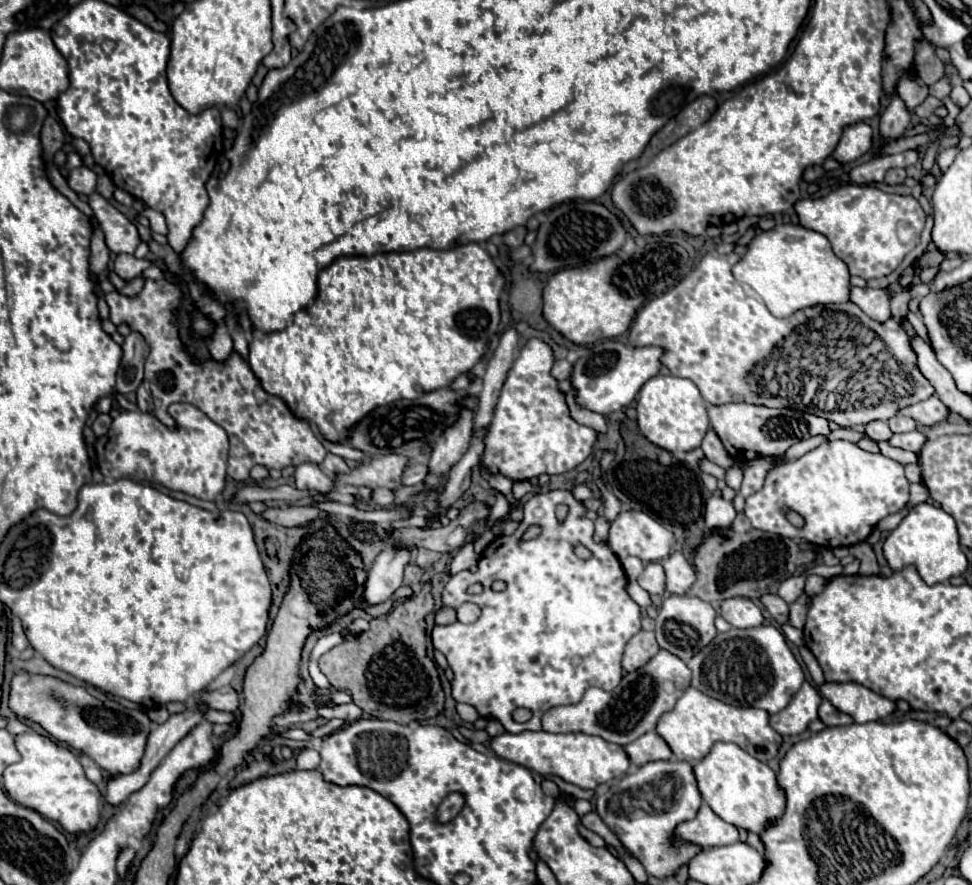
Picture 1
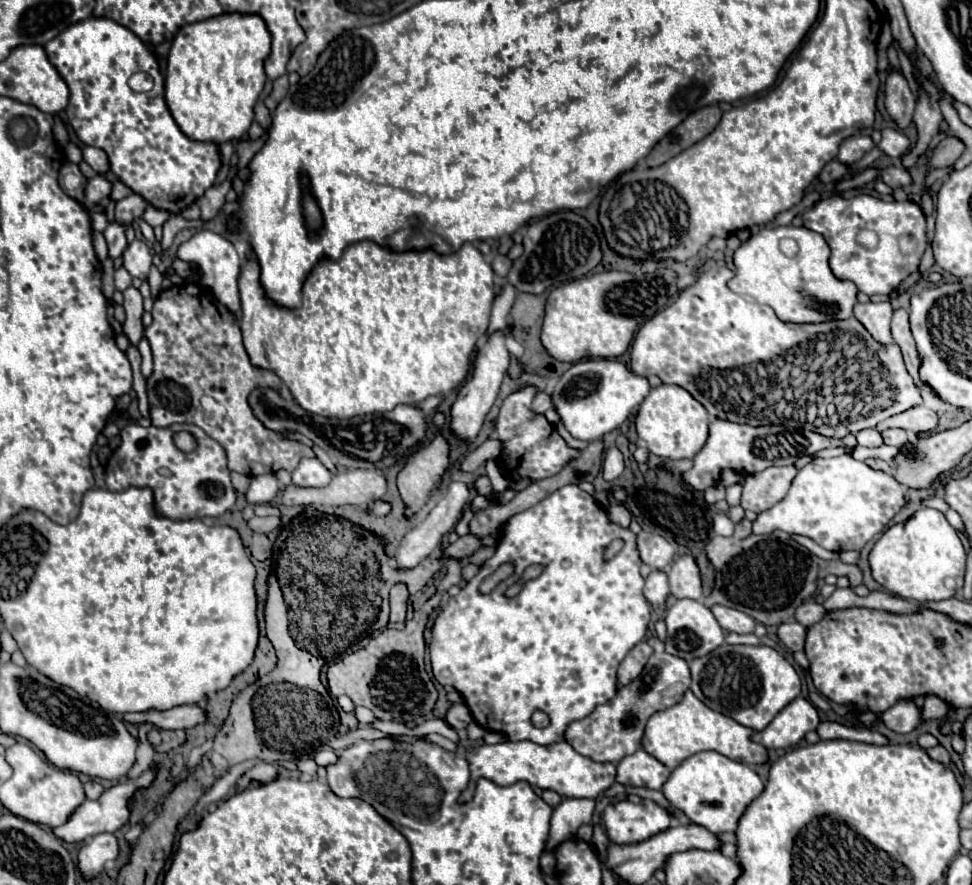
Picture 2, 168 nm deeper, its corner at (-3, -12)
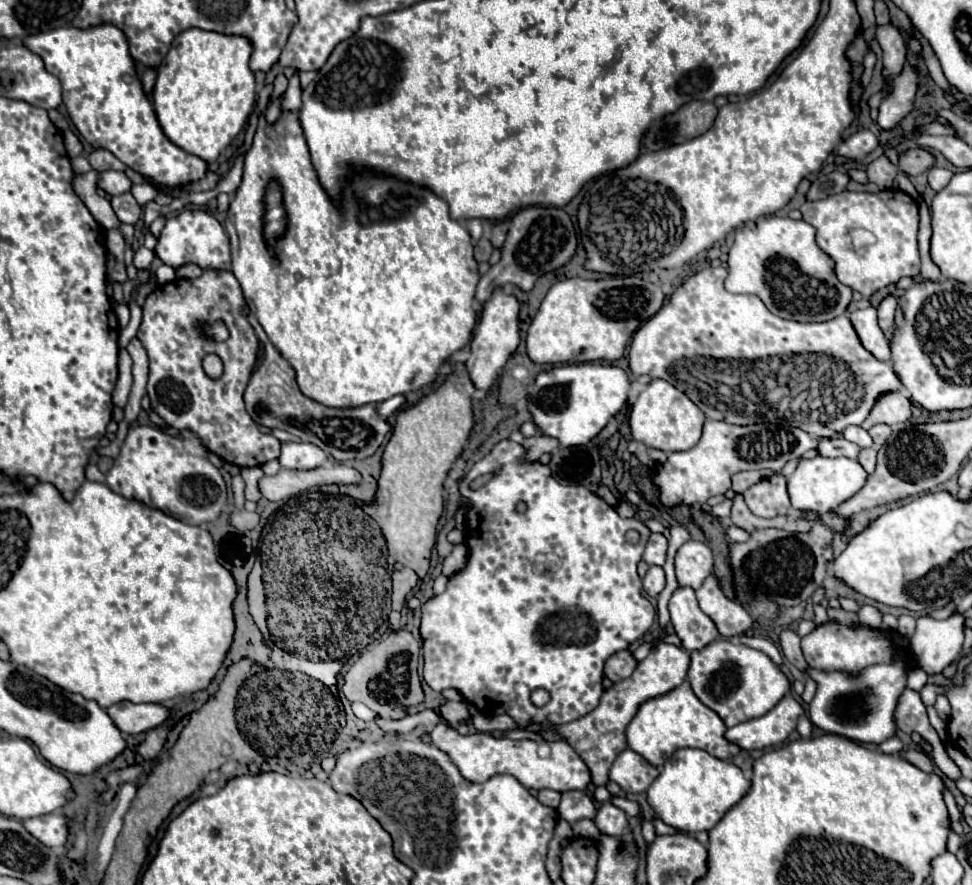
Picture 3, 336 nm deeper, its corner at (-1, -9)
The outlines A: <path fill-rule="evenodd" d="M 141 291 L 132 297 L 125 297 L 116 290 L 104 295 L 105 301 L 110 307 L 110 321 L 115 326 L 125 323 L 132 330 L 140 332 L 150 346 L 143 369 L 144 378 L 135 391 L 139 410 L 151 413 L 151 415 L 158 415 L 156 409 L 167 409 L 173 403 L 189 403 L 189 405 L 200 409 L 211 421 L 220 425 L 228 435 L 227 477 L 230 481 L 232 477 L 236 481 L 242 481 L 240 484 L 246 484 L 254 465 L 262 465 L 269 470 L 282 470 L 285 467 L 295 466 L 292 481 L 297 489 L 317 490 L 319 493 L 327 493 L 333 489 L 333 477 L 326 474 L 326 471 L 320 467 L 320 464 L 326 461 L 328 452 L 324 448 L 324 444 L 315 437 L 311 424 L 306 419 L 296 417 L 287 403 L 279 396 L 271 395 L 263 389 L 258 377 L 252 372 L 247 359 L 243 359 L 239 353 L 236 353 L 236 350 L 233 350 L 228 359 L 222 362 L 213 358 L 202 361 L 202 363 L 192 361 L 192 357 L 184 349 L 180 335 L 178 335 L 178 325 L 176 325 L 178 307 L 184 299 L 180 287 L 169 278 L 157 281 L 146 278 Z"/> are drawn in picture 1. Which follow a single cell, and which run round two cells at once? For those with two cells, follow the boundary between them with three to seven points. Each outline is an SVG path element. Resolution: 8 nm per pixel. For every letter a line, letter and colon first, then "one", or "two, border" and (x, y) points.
A: two, border (319, 464), (306, 459), (295, 466)

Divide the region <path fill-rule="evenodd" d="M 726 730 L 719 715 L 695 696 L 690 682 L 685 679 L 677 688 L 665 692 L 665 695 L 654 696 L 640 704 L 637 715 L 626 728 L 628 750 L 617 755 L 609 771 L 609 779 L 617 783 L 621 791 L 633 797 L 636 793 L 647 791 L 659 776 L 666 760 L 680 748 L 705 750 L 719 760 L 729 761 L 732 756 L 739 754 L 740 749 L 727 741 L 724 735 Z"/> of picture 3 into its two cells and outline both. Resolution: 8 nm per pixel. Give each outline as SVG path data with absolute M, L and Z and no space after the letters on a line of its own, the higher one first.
M685 679L677 688L665 692L665 695L654 696L640 704L628 728L626 728L626 742L628 749L643 756L655 768L662 768L680 748L695 748L705 750L719 760L729 761L732 756L739 754L736 744L727 741L724 733L727 727L716 712L707 708L691 689L690 682Z
M633 750L620 752L609 771L609 779L633 797L636 793L647 791L653 780L659 776L660 769L655 768Z

